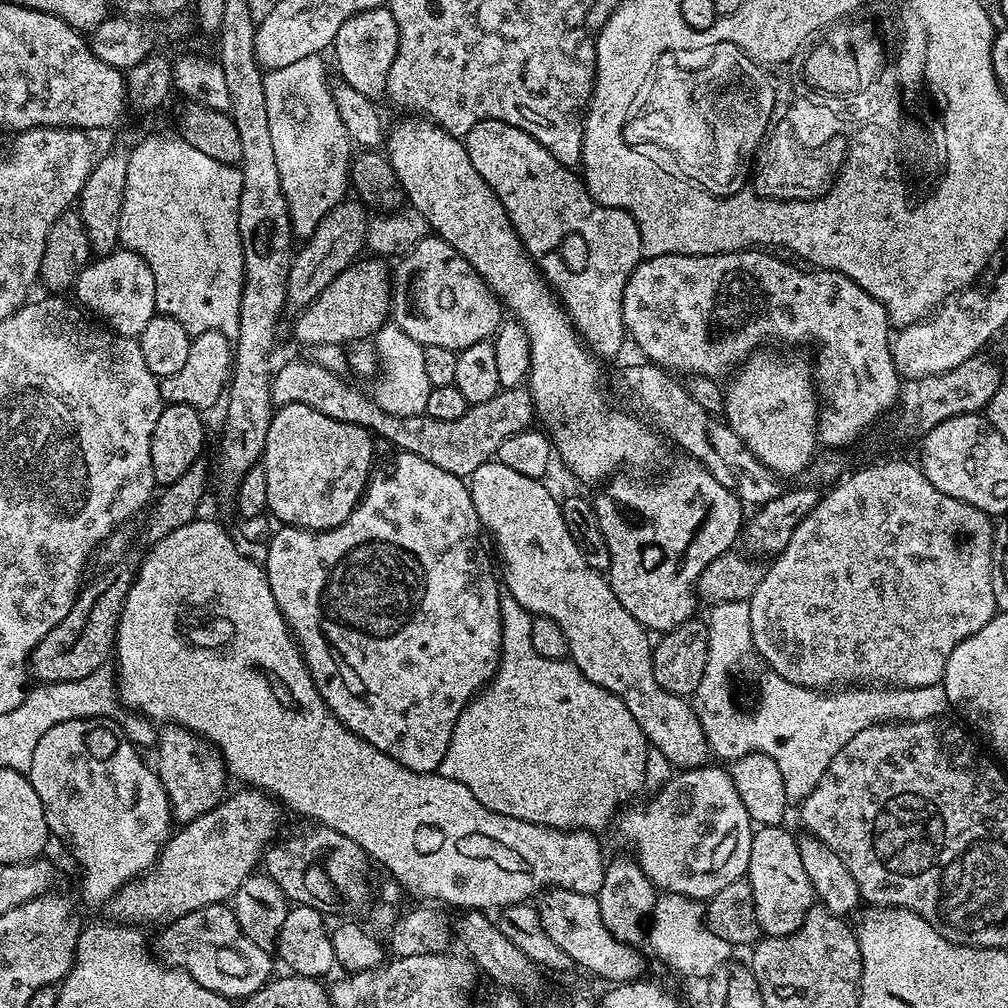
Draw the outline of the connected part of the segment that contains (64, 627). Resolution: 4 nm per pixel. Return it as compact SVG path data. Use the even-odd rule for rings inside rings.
M127 556L113 559L89 584L87 581L70 606L70 614L66 614L66 618L62 618L62 622L58 622L38 646L34 646L28 662L33 681L41 684L72 682L94 674L109 663L116 644L116 627L130 594L130 586L136 580L137 557Z

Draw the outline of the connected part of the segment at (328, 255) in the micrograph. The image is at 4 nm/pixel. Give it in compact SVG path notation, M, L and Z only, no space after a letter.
M345 198L338 206L334 206L334 210L330 214L326 214L326 218L322 218L322 222L318 222L318 230L314 230L314 234L307 237L306 242L301 243L304 245L301 248L299 245L295 249L292 265L286 278L286 296L284 298L284 306L289 313L298 314L306 306L310 306L310 302L314 302L314 298L318 298L318 294L322 294L322 290L326 290L326 286L330 286L330 282L334 282L334 278L338 278L338 274L342 274L342 270L349 268L365 251L369 219L370 212L367 212L358 201Z

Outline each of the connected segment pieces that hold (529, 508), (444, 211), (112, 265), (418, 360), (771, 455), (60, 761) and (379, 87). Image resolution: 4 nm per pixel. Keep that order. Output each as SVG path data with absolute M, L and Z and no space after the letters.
M489 462L474 470L470 487L474 510L478 510L483 531L496 539L496 548L500 551L501 562L504 563L502 580L507 593L527 612L532 613L533 617L546 616L558 622L568 643L568 656L572 663L578 666L578 670L587 680L604 687L626 704L626 709L630 710L638 726L644 731L649 745L658 749L671 762L673 769L705 767L710 760L710 749L706 734L696 718L696 709L685 697L670 694L662 690L662 686L658 686L658 678L654 678L652 665L654 644L649 633L626 611L626 606L622 606L622 602L614 598L614 590L608 584L607 575L594 570L590 562L586 562L578 542L574 542L566 526L566 518L562 518L560 500L550 496L543 479L526 478L526 474L510 470L510 466Z
M408 114L405 120L400 120L392 129L387 129L386 157L398 176L407 203L416 208L418 214L422 214L435 235L454 246L454 250L458 250L458 254L462 254L462 258L474 266L474 270L490 286L493 294L500 297L501 305L516 315L513 316L515 323L524 327L524 332L528 335L526 387L532 394L532 406L539 423L540 420L544 423L543 431L550 437L554 452L573 472L574 478L584 486L599 485L613 474L619 473L623 464L650 463L660 452L661 437L657 429L637 418L631 411L623 412L608 401L607 394L603 392L604 384L600 381L601 361L576 331L560 303L560 297L552 291L537 268L536 261L524 251L524 243L518 238L498 194L485 182L482 174L474 170L474 162L470 162L470 154L464 148L463 139L451 136L445 128L438 127L433 120L423 115Z
M116 250L85 264L76 278L75 292L75 299L97 321L103 322L120 336L139 338L146 322L157 315L154 274L150 274L150 266L146 266L144 259L136 252Z
M389 322L377 330L374 347L382 376L384 372L384 380L377 379L376 389L371 389L370 392L376 405L386 414L423 416L426 410L426 398L430 398L432 389L430 378L426 378L426 365L422 359L424 345L414 342L410 334L406 334L398 325Z
M768 350L753 352L735 369L726 384L722 414L734 434L770 471L789 478L798 475L808 463L809 467L817 455L821 401L809 361L807 364L792 356L764 351Z
M109 717L86 720L74 719L70 722L64 722L58 727L51 727L50 730L46 730L46 734L42 734L42 738L38 738L38 746L34 746L34 762L30 762L30 770L26 774L27 778L34 786L34 791L38 793L38 798L42 802L42 810L46 814L46 826L49 833L55 839L56 837L61 838L70 848L75 860L83 867L80 892L83 900L90 906L100 905L101 907L105 905L121 886L127 884L132 879L136 879L141 872L148 871L160 855L165 841L172 832L174 821L171 816L169 798L161 784L160 776L157 775L151 765L146 766L139 755L141 756L141 753L135 748L135 745L132 745L125 738L119 723Z
M387 6L366 10L346 18L336 35L334 53L339 79L362 94L379 98L388 87L390 66L394 66L394 54L398 54L398 22Z

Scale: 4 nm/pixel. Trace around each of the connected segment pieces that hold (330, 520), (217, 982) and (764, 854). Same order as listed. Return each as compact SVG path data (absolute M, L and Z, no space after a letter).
M281 404L273 411L270 430L266 434L266 446L262 463L266 470L267 511L280 519L279 523L294 528L307 528L309 532L325 532L346 522L348 515L360 503L364 489L373 471L373 437L365 428L350 422L338 422L318 414L310 406Z
M227 903L187 912L185 916L165 923L160 930L156 944L154 940L155 955L168 967L180 968L190 974L198 986L206 986L206 990L214 990L214 994L247 998L273 979L273 953L262 946L254 946L254 942L242 934L233 909Z
M784 826L757 827L750 842L750 862L746 878L754 890L754 910L764 936L789 936L792 932L797 932L806 914L814 906L810 878L806 878L806 870L802 866L802 854L798 854L797 837L791 836L786 829Z

